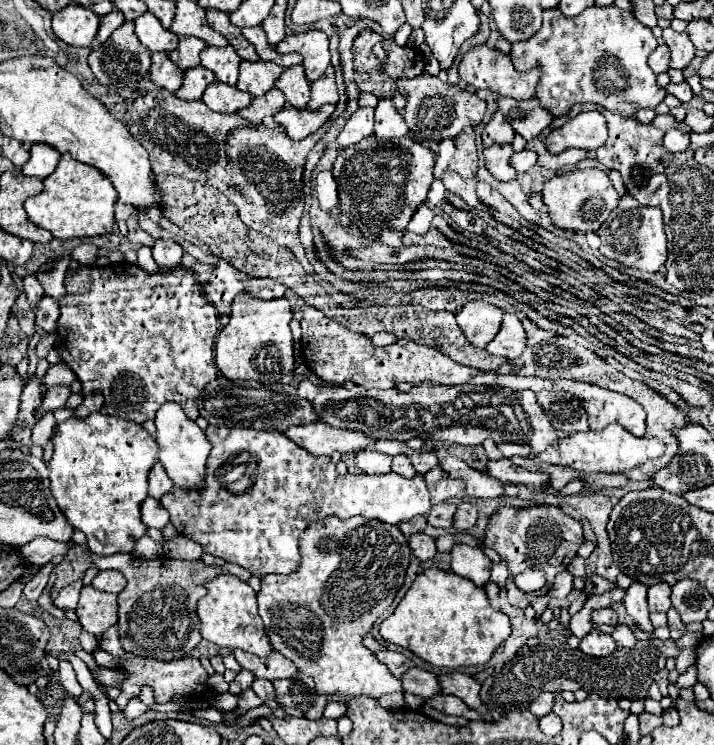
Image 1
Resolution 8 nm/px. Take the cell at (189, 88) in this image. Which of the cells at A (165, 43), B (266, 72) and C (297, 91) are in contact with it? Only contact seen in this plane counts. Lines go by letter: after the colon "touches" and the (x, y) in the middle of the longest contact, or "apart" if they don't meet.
A: apart
B: apart
C: apart

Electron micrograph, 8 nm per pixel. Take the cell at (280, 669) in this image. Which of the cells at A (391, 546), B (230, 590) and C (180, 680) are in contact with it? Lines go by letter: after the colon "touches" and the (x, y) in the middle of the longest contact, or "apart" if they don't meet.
A: touches (287, 658)
B: touches (252, 653)
C: apart

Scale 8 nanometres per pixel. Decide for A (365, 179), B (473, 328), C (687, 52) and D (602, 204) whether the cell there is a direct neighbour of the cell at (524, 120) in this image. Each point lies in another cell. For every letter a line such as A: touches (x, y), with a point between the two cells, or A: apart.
A: apart
B: apart
C: apart
D: apart

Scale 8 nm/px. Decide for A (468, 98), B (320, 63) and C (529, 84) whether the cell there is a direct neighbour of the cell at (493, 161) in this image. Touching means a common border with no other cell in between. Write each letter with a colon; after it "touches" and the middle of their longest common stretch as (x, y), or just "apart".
A: apart
B: apart
C: apart

